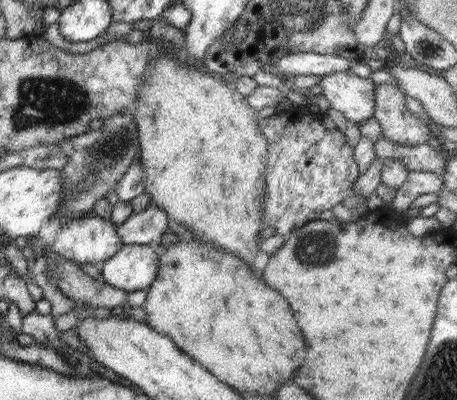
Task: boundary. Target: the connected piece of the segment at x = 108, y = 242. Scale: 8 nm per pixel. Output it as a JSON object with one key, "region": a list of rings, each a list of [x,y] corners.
{"region":[[[93,214],[63,224],[56,234],[53,251],[79,265],[100,266],[123,245],[116,224]]]}

